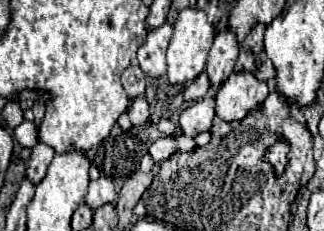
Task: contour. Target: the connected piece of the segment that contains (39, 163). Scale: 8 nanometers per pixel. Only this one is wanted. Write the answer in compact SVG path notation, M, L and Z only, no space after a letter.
M38 143L38 145L32 149L32 157L30 157L28 167L26 167L26 177L28 177L34 185L38 185L38 183L44 179L44 175L46 175L46 171L48 171L48 165L50 165L50 161L52 161L54 155L56 155L54 149L48 147L48 145L44 145L44 143Z

